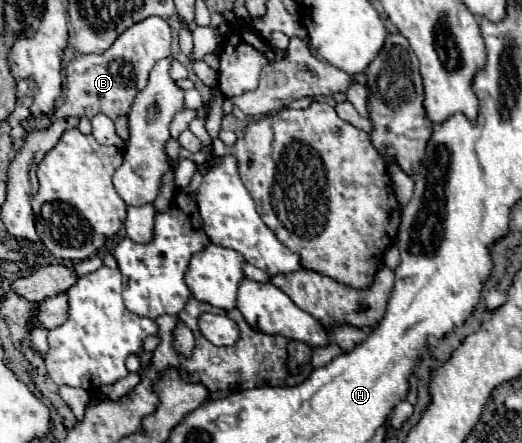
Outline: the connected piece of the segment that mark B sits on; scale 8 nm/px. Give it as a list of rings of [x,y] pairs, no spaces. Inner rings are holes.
[[[145,19],[135,27],[129,27],[119,39],[103,53],[103,55],[77,55],[65,67],[65,97],[59,107],[53,109],[51,117],[89,117],[93,119],[97,113],[105,113],[111,119],[125,115],[135,95],[147,85],[149,73],[157,61],[171,55],[171,29],[165,19]]]

